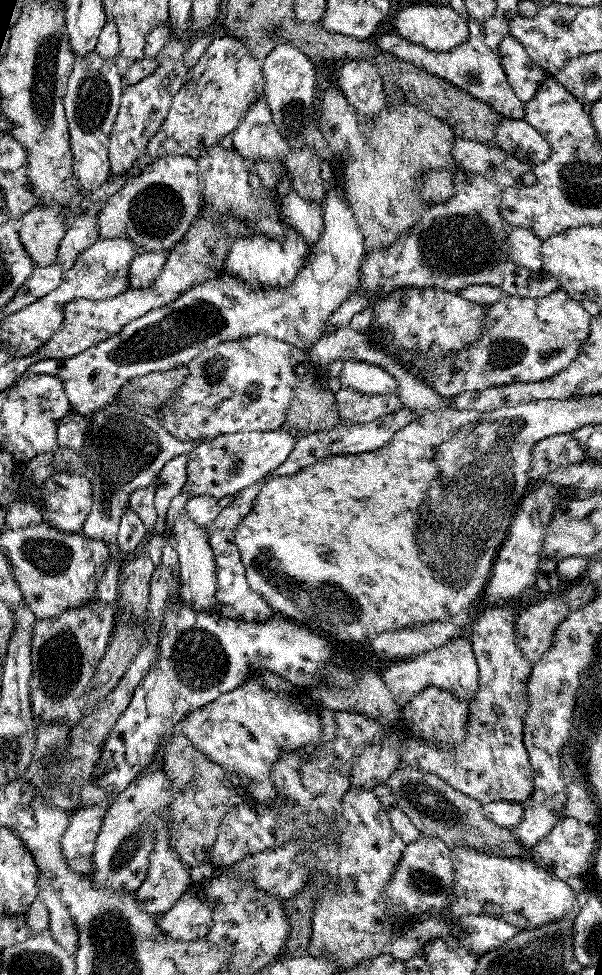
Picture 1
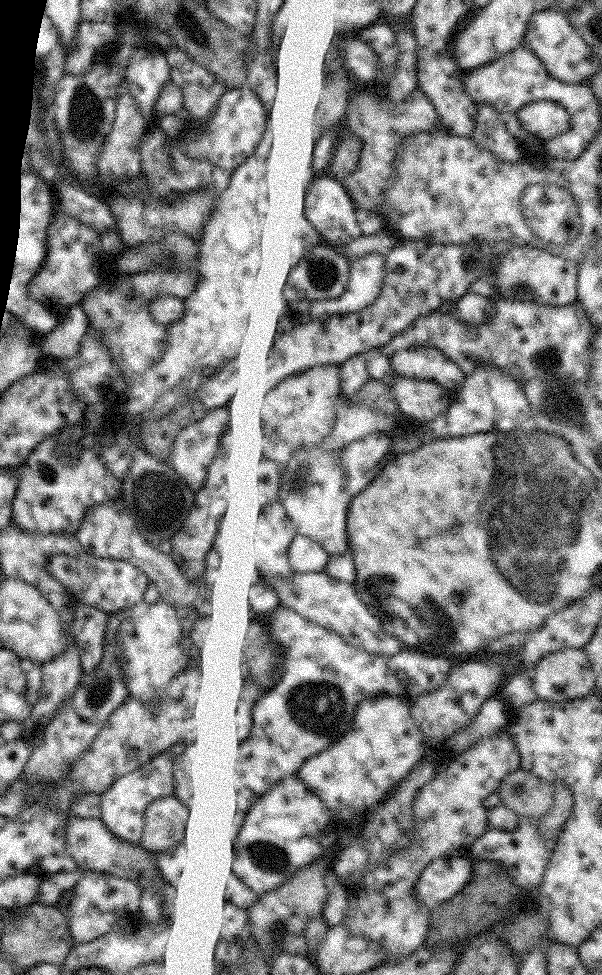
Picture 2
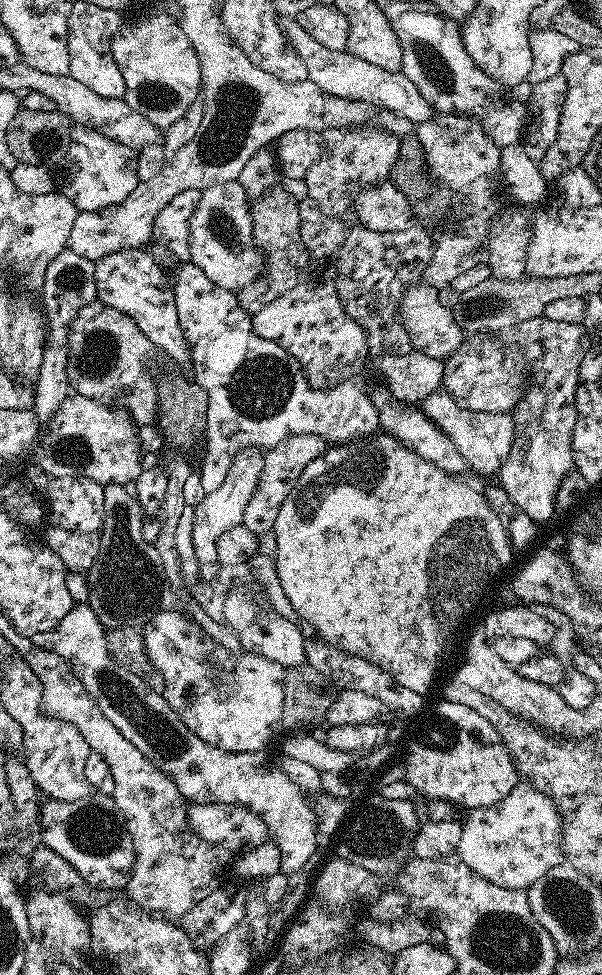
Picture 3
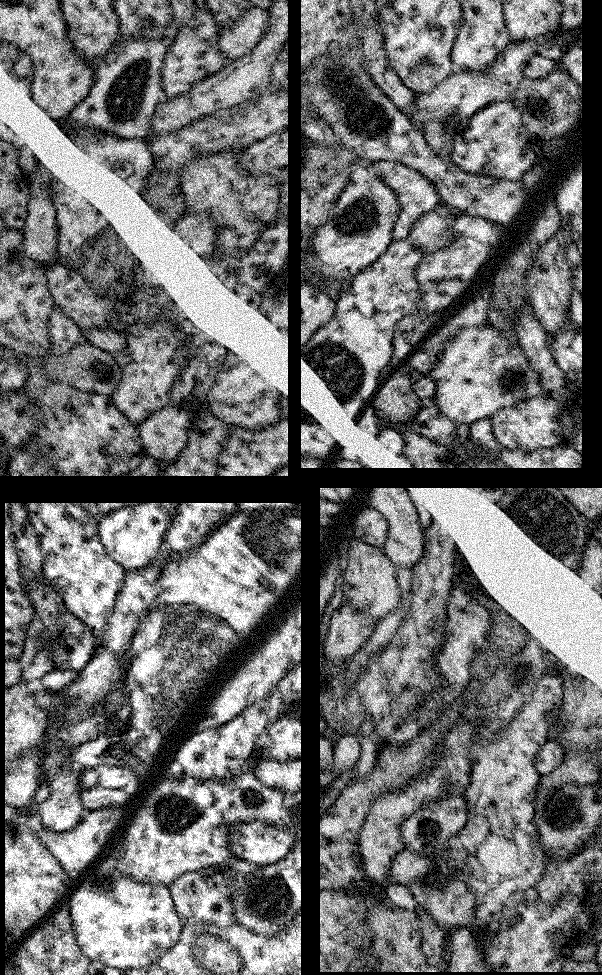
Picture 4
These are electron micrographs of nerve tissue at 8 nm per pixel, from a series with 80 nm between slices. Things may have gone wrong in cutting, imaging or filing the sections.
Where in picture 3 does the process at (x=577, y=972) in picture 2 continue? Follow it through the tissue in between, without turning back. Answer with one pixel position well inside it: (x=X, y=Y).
(x=538, y=132)

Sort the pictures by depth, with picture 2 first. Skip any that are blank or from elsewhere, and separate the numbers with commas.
2, 4, 3, 1

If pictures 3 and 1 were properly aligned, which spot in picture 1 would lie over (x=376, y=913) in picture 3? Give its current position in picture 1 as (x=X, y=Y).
(x=468, y=166)

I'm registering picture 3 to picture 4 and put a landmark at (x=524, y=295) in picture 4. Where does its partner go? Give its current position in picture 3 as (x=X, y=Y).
(x=45, y=372)

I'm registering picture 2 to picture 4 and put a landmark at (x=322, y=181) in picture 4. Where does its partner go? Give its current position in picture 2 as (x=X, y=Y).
(x=288, y=905)

